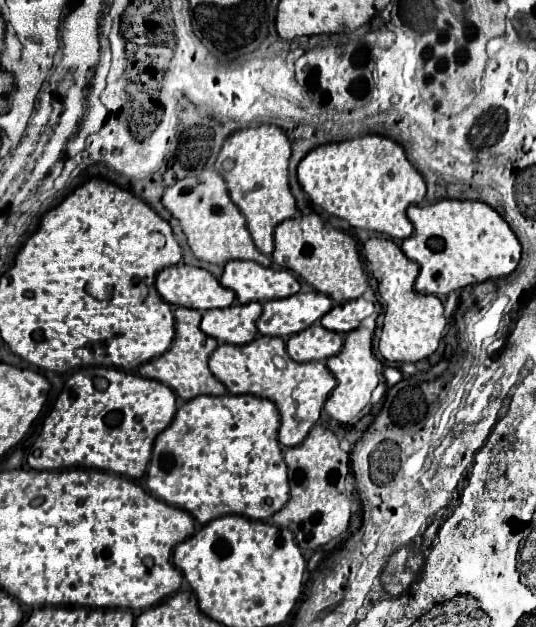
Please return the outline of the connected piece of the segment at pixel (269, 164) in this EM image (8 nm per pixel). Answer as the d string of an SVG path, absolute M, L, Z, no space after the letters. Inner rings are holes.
M263 124L263 126L247 128L247 130L241 130L229 136L215 164L217 172L227 182L231 200L237 204L241 214L247 218L247 228L251 232L255 246L267 256L271 256L275 248L273 246L275 226L297 214L295 198L289 190L289 180L287 180L289 156L291 156L291 146L285 134L281 132L281 128ZM225 160L233 160L235 166L231 170L223 170L221 164Z

